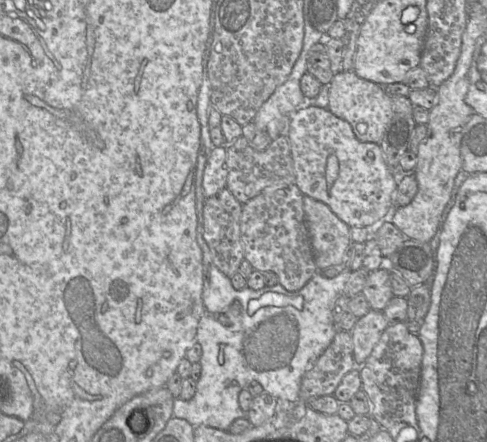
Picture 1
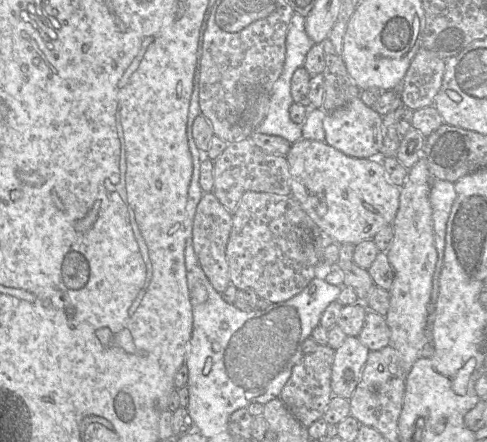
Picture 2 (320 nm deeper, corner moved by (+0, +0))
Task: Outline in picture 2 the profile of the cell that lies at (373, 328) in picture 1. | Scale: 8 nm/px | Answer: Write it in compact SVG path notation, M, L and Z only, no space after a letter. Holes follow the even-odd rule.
M347 336L342 345L335 350L331 374L333 395L350 400L361 379L369 352L358 337L353 336Z

